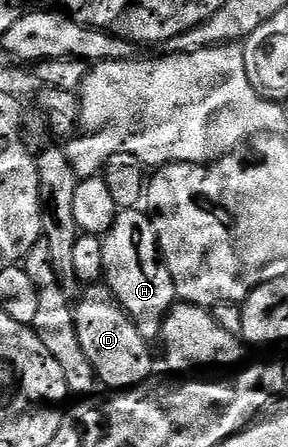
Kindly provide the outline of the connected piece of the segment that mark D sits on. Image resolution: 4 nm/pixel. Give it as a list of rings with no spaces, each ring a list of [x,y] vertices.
[[[102,283],[88,285],[74,307],[76,331],[83,352],[92,364],[98,381],[110,391],[124,392],[144,385],[153,370],[153,356],[148,339],[135,328],[129,314],[117,302],[109,287]]]

